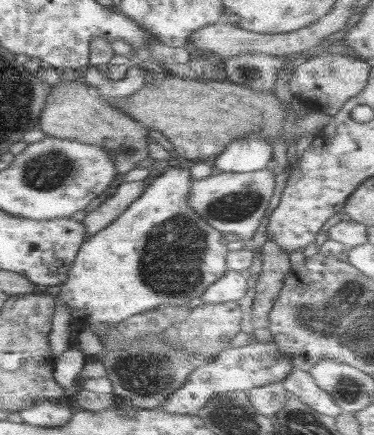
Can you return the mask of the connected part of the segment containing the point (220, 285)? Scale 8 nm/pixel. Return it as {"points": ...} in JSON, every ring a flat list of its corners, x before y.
{"points":[[227,270,216,283,206,288,201,295,204,303,226,303,240,301,246,295,247,276,244,272]]}

